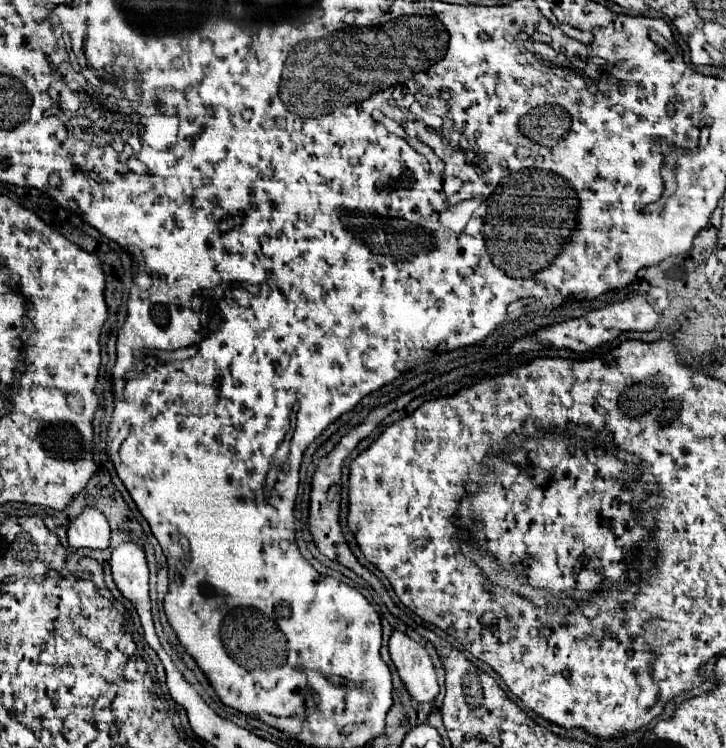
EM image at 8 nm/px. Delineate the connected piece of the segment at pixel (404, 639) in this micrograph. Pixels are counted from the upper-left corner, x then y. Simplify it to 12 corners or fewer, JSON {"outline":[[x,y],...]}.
{"outline":[[400,631],[388,649],[408,695],[434,701],[438,681],[426,649]]}

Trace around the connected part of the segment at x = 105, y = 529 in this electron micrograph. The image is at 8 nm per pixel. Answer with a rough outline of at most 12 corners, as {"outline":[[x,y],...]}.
{"outline":[[86,507],[68,527],[74,549],[108,549],[106,517]]}

